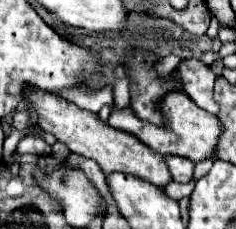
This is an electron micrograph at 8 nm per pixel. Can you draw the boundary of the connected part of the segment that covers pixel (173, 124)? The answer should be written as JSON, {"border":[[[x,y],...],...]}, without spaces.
{"border":[[[169,91],[163,97],[163,101],[159,103],[159,111],[163,113],[165,125],[153,125],[149,121],[139,119],[133,113],[133,109],[129,109],[129,107],[119,109],[113,105],[111,115],[109,115],[109,125],[135,135],[139,141],[143,141],[147,147],[151,147],[153,151],[157,151],[161,155],[179,155],[179,157],[187,157],[195,163],[203,161],[205,157],[211,155],[211,149],[215,147],[215,137],[219,137],[219,121],[215,115],[203,111],[185,93],[179,93],[179,91]]]}

